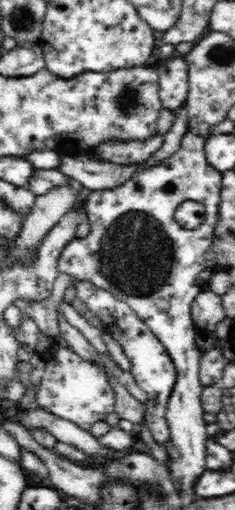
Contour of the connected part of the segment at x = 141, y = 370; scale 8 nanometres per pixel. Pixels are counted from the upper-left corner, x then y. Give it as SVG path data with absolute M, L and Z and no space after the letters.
M74 280L76 296L79 297L87 308L91 310L110 331L113 339L121 345L125 355L131 362L130 372L134 376L137 385L147 394L145 404L144 423L157 444L163 444L169 439L169 424L167 424L168 401L173 391L174 381L177 379L176 368L173 360L162 347L162 343L154 336L154 333L139 319L130 309L130 305L117 299L109 291L98 288L88 281Z

